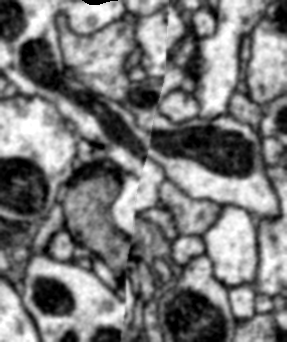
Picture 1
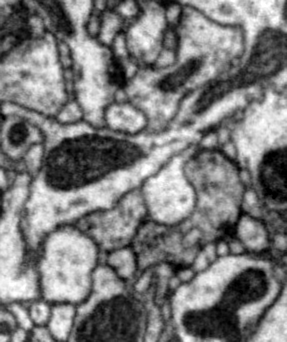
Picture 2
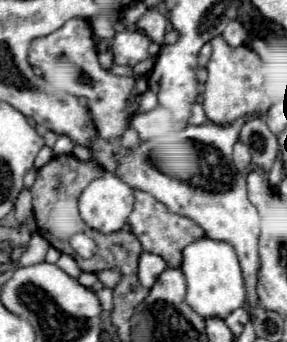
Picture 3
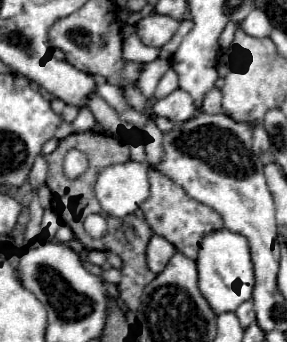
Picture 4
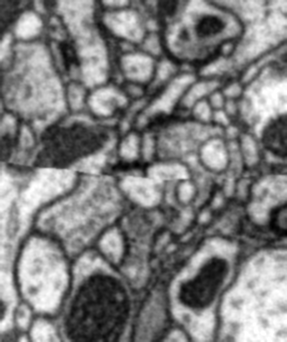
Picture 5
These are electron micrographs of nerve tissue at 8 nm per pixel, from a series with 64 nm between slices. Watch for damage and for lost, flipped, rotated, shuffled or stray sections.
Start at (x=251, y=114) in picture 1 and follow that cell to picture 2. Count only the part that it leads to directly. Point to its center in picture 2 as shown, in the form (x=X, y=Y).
(x=70, y=114)

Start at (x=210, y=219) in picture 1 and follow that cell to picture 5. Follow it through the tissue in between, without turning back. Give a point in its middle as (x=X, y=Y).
(x=75, y=221)

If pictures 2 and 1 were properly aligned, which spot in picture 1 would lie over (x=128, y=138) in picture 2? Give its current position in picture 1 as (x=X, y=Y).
(x=179, y=126)

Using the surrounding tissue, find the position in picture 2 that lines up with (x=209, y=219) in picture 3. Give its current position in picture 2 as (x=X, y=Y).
(x=66, y=215)

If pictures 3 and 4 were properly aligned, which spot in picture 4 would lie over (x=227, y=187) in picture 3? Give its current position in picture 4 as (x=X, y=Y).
(x=243, y=174)

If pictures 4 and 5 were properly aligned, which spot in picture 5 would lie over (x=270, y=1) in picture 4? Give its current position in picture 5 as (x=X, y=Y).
(x=12, y=1)

